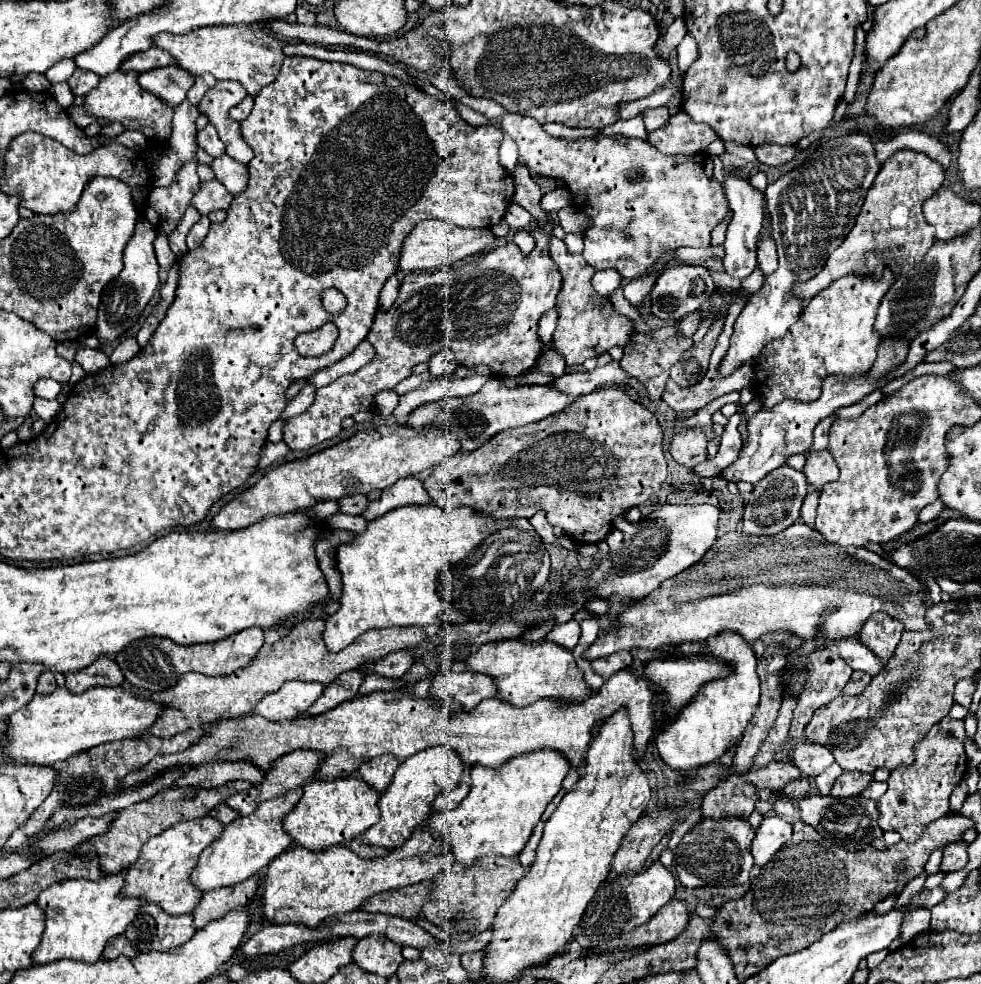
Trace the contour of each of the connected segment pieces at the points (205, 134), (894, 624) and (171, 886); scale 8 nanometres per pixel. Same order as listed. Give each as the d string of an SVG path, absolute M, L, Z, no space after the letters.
M206 124L206 126L198 132L198 146L200 146L204 152L208 152L210 156L214 156L214 158L218 158L218 156L224 154L224 144L222 144L222 140L218 138L218 132L216 132L216 128L214 128L212 124Z
M878 612L878 614L872 614L870 620L866 620L866 624L862 626L862 636L858 640L870 646L872 652L880 656L880 660L888 660L900 642L902 630L904 626L900 620L884 612Z
M206 816L206 818L198 818L198 820L190 820L190 822L180 822L180 824L172 826L170 830L150 838L144 844L142 856L138 858L138 862L126 870L126 880L124 880L120 894L128 896L128 898L138 896L140 900L154 902L166 914L172 914L172 916L190 914L198 904L198 896L202 896L202 894L188 882L188 876L190 876L194 864L198 862L200 852L212 840L216 840L216 836L220 836L220 832L222 832L222 824L218 820Z

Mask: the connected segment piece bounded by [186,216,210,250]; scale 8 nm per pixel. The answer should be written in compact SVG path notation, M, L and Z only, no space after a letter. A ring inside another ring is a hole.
M202 216L200 222L196 222L196 224L190 228L188 238L186 238L186 244L188 244L190 250L192 250L192 248L198 248L198 244L202 244L202 240L204 240L208 228L210 228L210 220L208 220L208 216Z

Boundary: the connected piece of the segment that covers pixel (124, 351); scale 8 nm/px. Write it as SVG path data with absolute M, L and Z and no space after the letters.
M134 336L124 338L124 340L114 348L114 352L112 352L112 356L110 356L110 362L112 362L112 364L128 362L128 360L132 360L138 352L140 352L140 346L138 346L136 338L134 338Z

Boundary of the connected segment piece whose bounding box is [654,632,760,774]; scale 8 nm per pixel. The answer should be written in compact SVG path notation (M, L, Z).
M726 632L726 636L712 636L703 644L682 644L666 650L673 656L716 656L718 660L734 668L732 676L704 684L698 696L694 696L694 700L686 708L682 708L682 712L668 726L664 726L662 732L658 732L658 736L654 738L660 758L672 770L686 774L690 770L718 762L718 758L726 750L740 746L744 730L750 726L754 712L758 708L760 698L760 680L756 674L758 660L750 644L746 644L742 636L734 636L734 632Z

